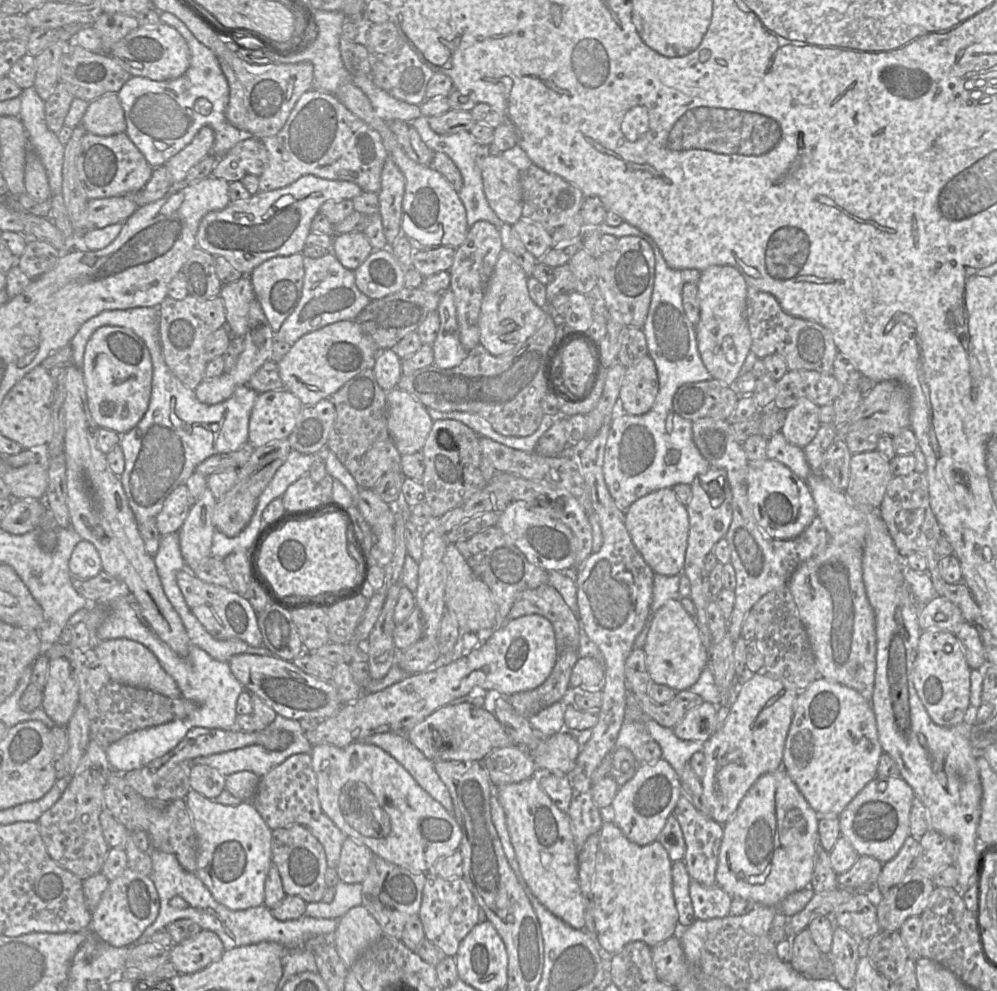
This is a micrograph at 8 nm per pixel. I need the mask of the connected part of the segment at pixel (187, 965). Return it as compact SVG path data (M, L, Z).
M202 929L195 937L170 947L169 961L179 974L196 973L218 962L225 949L218 935Z

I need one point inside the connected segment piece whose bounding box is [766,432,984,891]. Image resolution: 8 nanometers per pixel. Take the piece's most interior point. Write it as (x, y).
(939, 763)

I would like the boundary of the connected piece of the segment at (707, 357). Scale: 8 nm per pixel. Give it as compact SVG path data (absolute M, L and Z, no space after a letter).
M713 265L701 271L697 282L700 319L695 327L698 351L713 379L730 387L740 375L751 351L751 334L746 314L747 283L730 265Z

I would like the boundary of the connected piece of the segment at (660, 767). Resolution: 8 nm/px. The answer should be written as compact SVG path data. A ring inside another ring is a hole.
M665 759L640 764L634 776L619 787L612 802L613 822L631 842L648 845L657 840L682 795L680 777Z

